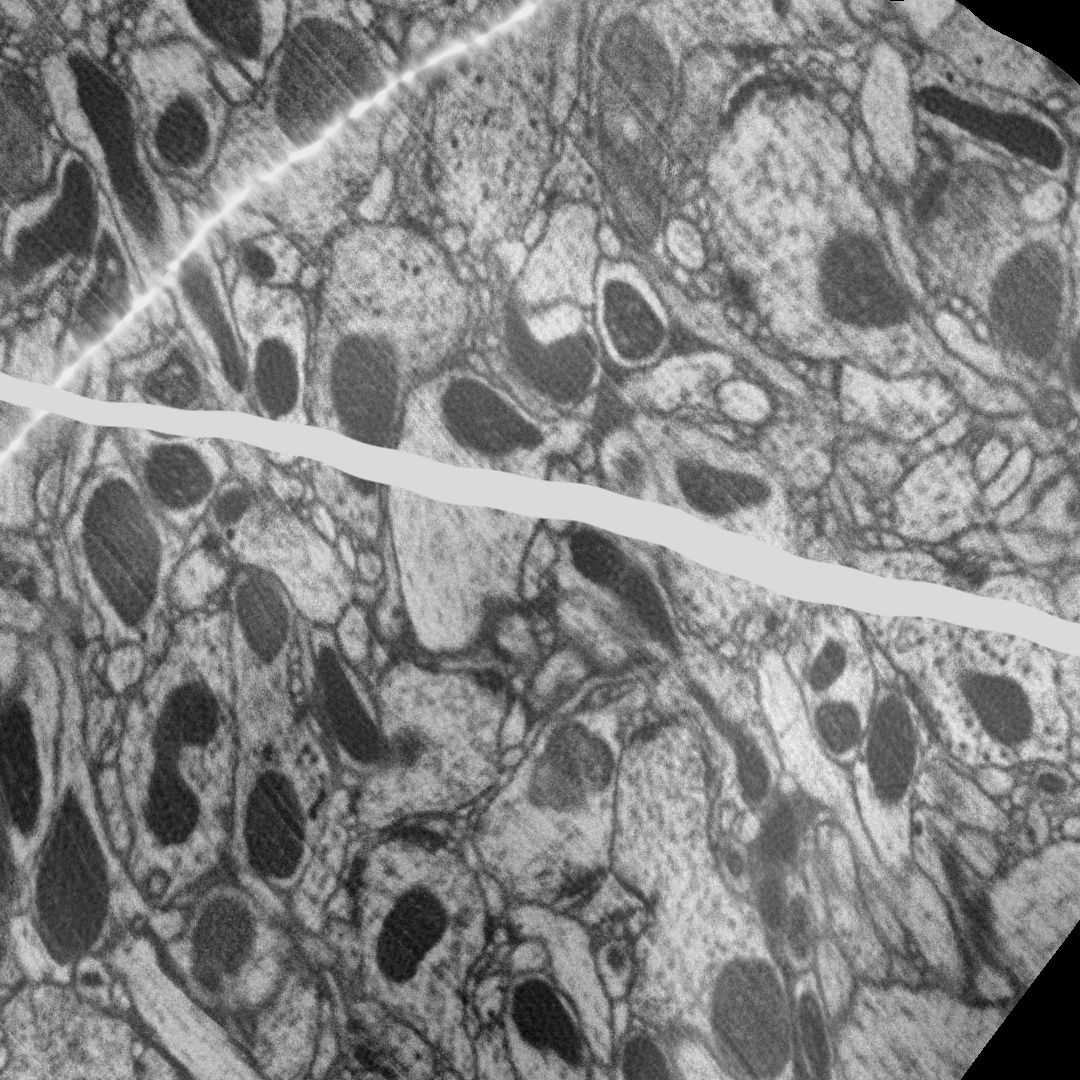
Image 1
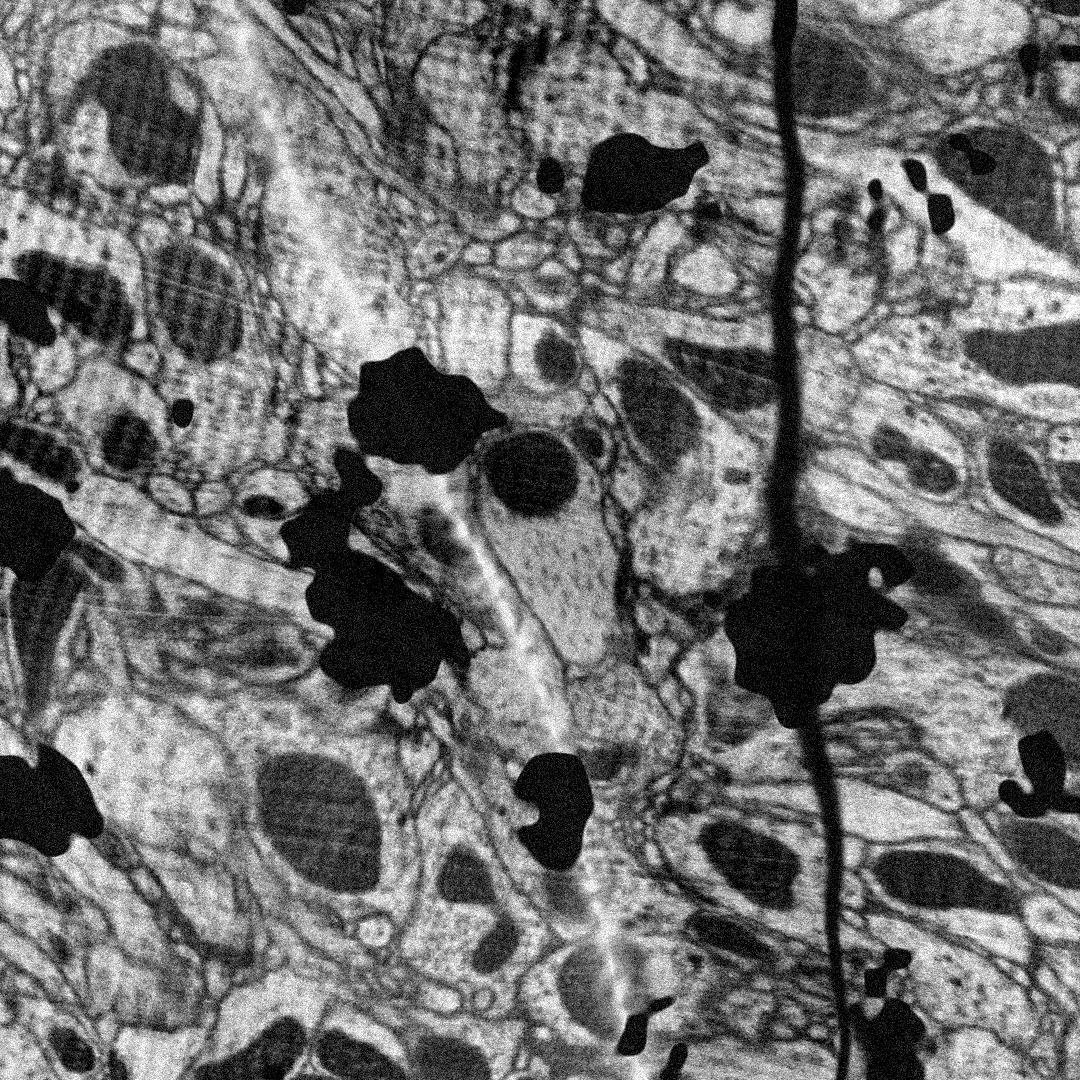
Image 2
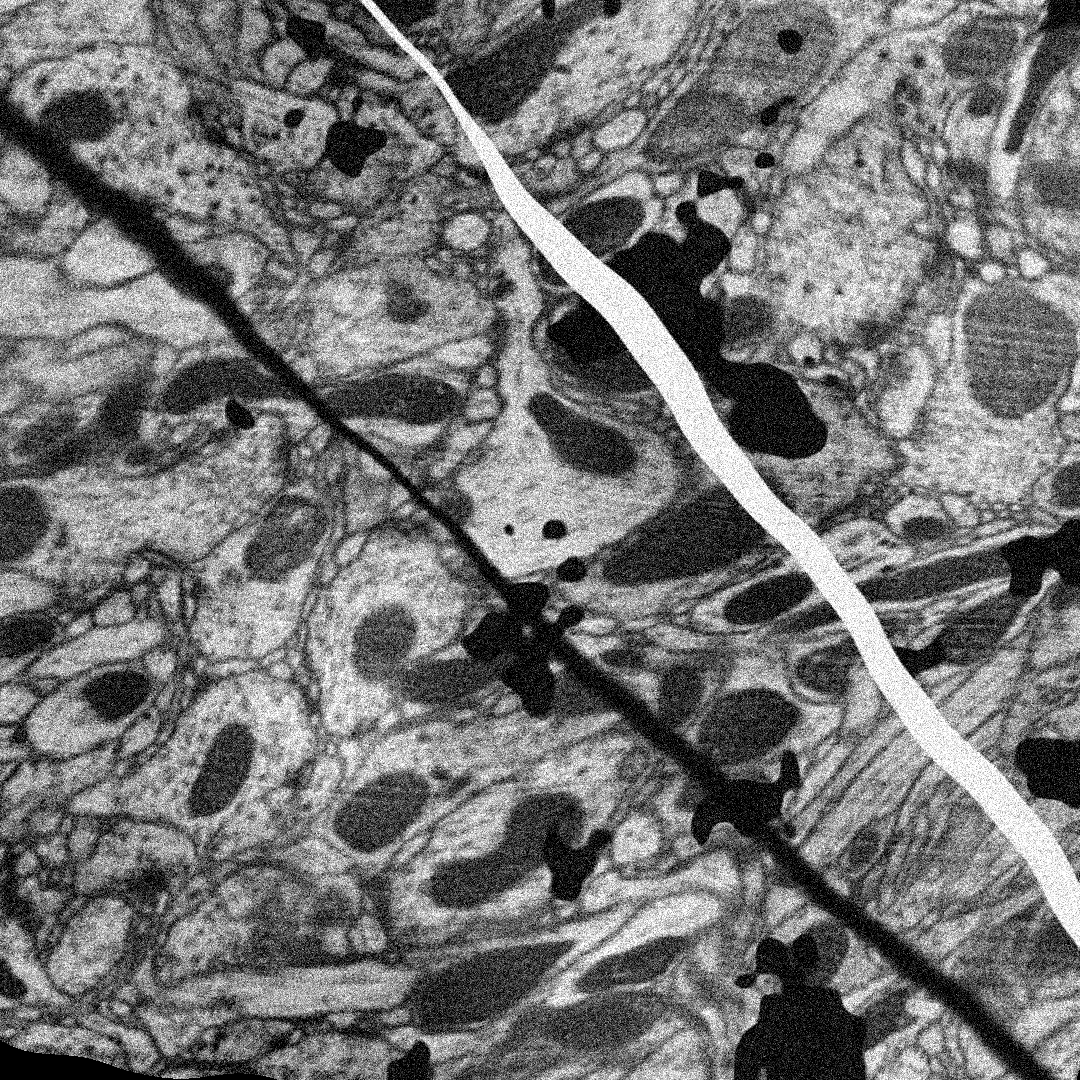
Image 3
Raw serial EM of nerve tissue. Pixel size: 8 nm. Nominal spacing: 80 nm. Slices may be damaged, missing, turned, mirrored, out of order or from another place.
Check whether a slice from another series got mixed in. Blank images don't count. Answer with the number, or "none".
none

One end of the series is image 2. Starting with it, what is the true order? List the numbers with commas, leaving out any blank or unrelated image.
2, 1, 3

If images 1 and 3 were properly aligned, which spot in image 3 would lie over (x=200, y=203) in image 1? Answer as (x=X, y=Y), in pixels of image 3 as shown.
(x=1011, y=511)

